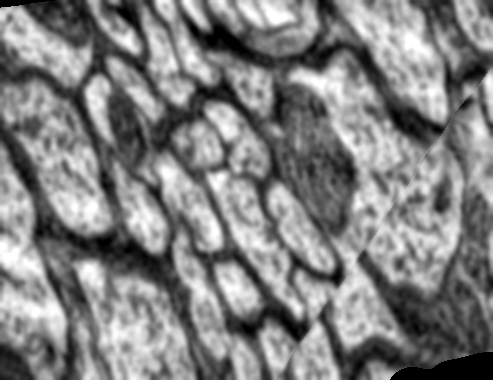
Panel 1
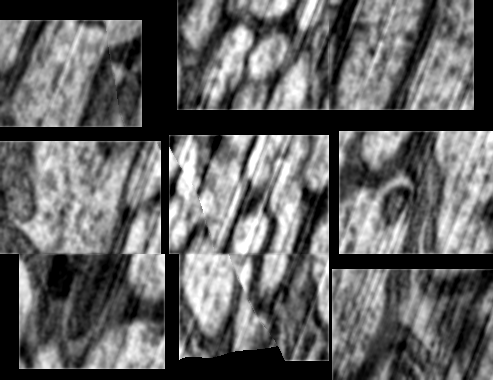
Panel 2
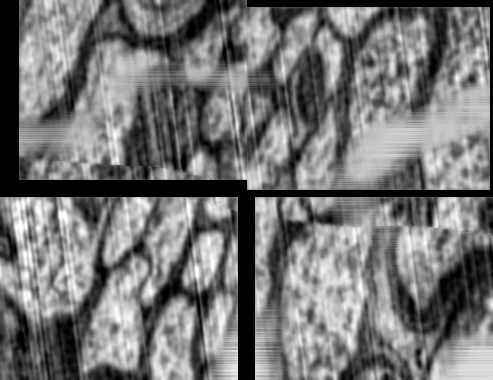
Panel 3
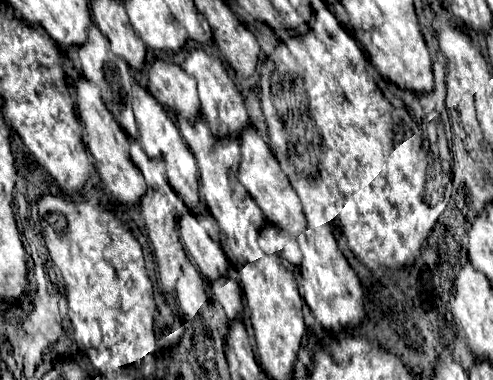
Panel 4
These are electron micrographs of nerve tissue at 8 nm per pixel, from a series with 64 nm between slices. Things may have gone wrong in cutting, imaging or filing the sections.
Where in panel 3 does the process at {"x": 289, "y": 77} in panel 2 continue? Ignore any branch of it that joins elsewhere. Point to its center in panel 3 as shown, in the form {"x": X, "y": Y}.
{"x": 273, "y": 153}

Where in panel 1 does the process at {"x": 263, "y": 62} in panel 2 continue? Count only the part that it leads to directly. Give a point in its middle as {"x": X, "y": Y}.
{"x": 199, "y": 146}

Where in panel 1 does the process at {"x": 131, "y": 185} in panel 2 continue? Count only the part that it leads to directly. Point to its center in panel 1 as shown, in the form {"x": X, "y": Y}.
{"x": 295, "y": 225}

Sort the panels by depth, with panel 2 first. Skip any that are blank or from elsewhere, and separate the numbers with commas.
2, 4, 3, 1

